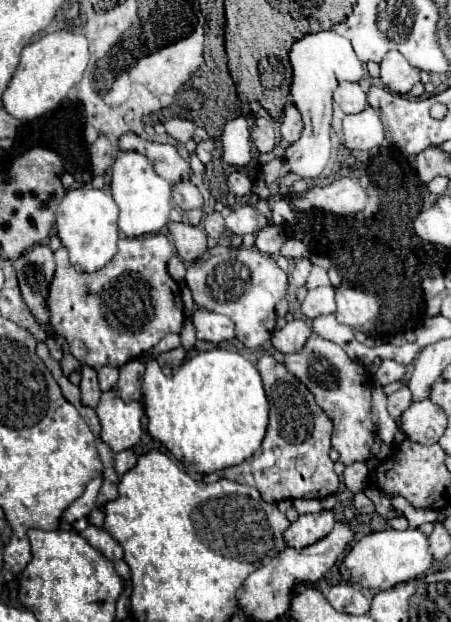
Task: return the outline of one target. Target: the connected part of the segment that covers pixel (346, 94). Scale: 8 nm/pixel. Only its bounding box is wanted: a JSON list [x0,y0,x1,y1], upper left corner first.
[334,84,368,114]

